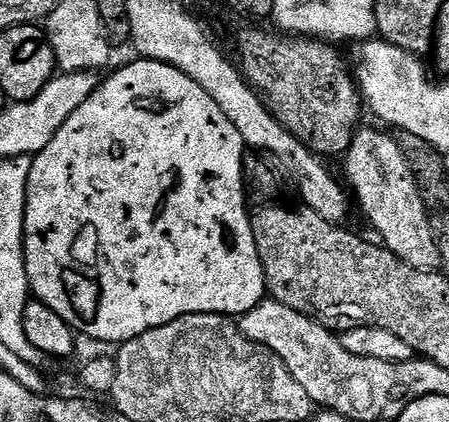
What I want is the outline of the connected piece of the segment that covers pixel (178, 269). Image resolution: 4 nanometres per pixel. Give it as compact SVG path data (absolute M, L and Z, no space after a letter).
M137 59L131 65L118 69L110 78L99 84L96 92L72 114L72 119L56 131L56 139L44 147L34 158L27 181L26 218L23 221L25 233L25 255L27 279L31 294L43 301L60 319L64 319L79 334L94 341L107 341L117 347L123 341L131 341L144 331L164 327L189 313L220 313L241 315L252 311L267 296L266 276L256 251L256 239L250 226L251 214L246 214L246 193L242 172L244 142L240 131L216 107L216 99L200 87L184 71L168 63Z

